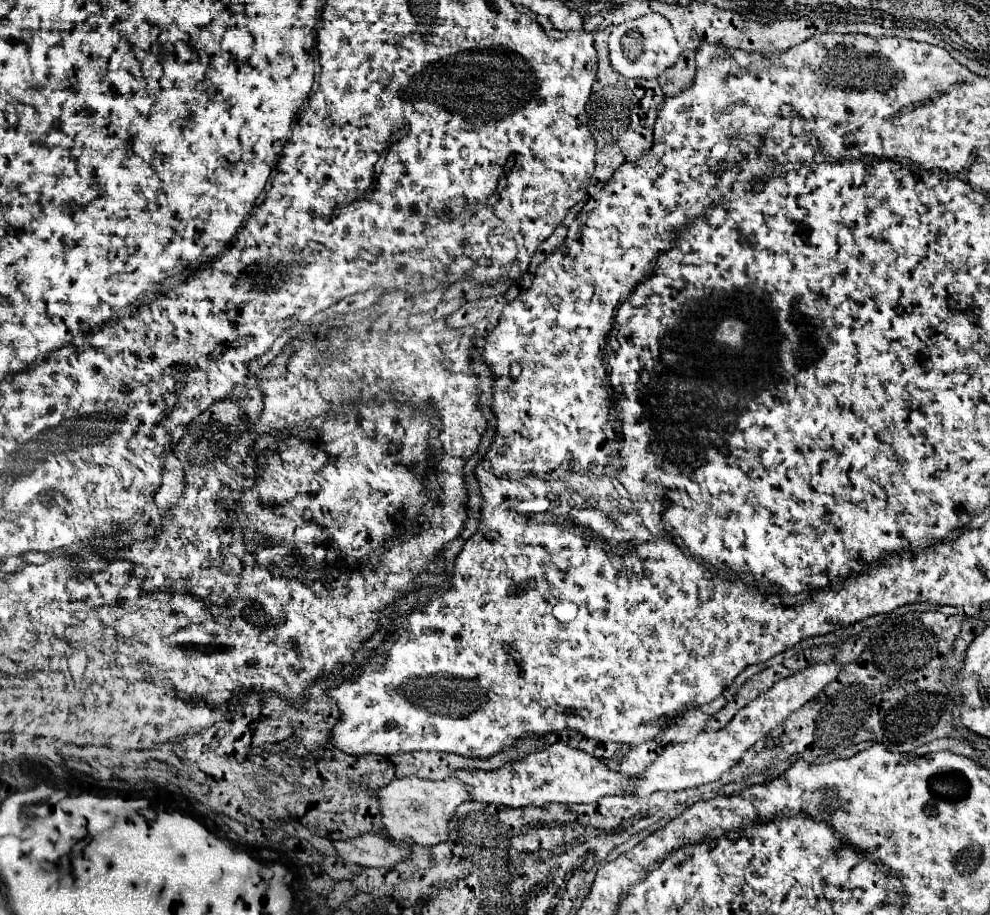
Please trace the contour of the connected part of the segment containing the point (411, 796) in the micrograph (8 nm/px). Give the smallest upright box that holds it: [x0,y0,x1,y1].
[378,778,474,846]

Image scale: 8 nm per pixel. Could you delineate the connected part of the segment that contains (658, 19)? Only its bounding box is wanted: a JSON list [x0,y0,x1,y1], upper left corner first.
[608,12,682,78]

